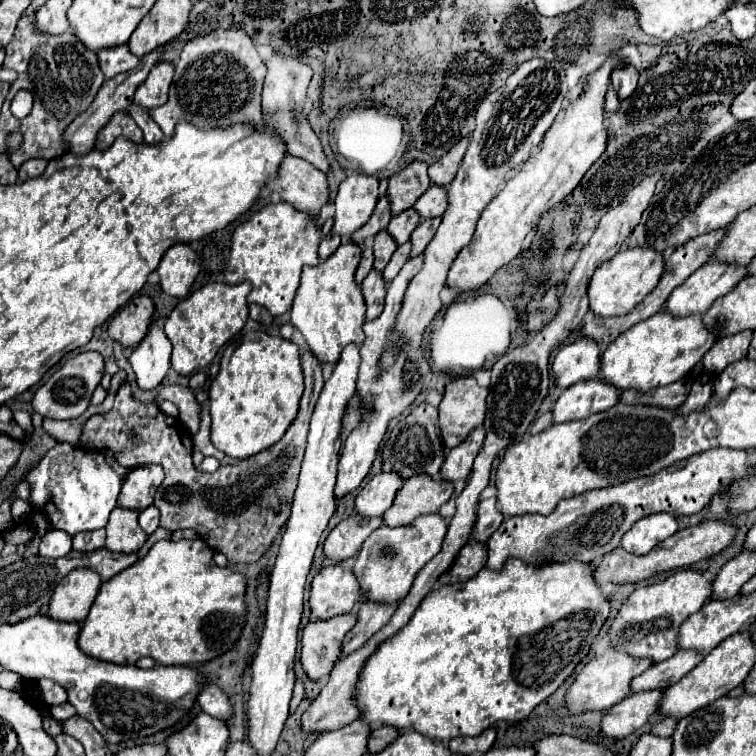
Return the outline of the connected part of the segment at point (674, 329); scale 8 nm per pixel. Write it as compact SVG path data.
M657 312L625 330L607 346L601 358L601 378L619 390L639 388L641 392L647 392L657 386L667 386L685 378L715 342L717 336L705 328L701 314L675 318L669 312Z

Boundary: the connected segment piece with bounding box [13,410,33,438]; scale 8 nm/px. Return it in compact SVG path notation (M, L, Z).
M15 410L15 412L13 412L13 418L15 418L15 422L17 422L19 426L23 426L23 428L27 430L27 438L29 438L29 436L31 436L31 432L33 432L29 412L25 412L25 410Z

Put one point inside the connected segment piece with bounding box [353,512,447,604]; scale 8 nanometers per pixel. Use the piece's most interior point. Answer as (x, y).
(390, 558)

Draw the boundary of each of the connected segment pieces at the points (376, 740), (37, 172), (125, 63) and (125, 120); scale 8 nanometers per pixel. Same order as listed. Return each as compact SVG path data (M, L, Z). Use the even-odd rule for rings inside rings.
M377 728L371 732L369 736L369 752L381 752L383 748L387 748L387 744L391 744L401 732L395 732L395 728Z
M33 158L33 160L23 162L19 168L19 180L29 180L35 176L41 176L45 166L47 166L47 160L43 160L43 158Z
M121 44L119 48L105 48L99 52L99 66L105 74L105 78L113 78L121 72L129 72L139 64L139 58L131 54L127 44Z
M115 112L115 116L99 130L99 136L95 140L95 148L97 150L105 150L119 136L125 136L125 138L129 138L135 144L143 142L143 132L139 130L139 126L133 122L133 118L127 112Z

